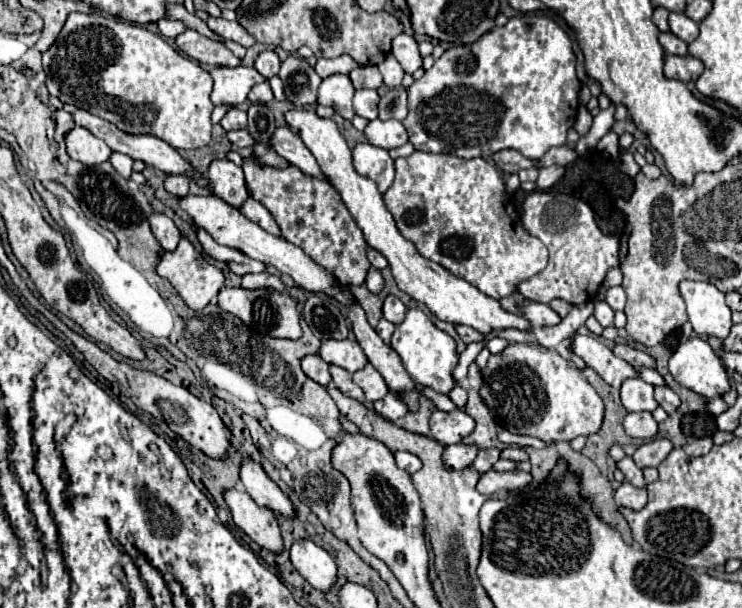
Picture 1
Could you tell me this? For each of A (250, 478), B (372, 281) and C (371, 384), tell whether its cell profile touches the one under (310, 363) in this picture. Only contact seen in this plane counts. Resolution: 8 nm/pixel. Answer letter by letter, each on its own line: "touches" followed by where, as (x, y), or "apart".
A: apart
B: apart
C: apart

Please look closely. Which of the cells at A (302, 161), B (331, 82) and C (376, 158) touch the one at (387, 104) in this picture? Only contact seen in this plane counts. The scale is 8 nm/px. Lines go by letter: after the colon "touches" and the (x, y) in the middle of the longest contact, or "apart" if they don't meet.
A: apart
B: apart
C: apart

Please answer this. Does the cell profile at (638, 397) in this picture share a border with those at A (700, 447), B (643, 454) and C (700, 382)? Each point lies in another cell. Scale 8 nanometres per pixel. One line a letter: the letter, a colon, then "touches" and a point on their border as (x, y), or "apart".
A: apart
B: apart
C: apart

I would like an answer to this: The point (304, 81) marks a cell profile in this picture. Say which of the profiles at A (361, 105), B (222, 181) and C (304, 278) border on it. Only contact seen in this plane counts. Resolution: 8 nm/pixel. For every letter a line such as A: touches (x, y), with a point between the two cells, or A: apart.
A: apart
B: apart
C: apart

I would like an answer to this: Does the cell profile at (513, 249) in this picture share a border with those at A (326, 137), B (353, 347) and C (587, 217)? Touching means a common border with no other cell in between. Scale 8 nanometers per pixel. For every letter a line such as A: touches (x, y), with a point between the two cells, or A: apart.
A: touches (431, 259)
B: apart
C: touches (541, 241)

